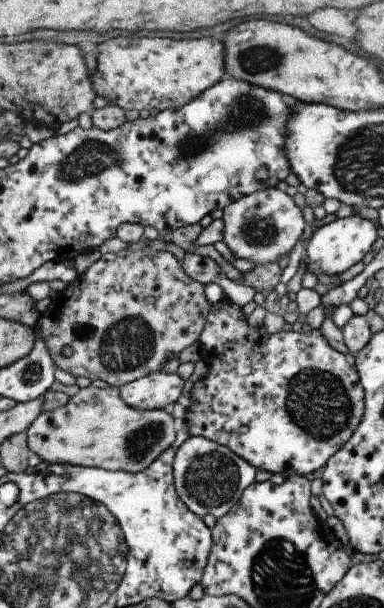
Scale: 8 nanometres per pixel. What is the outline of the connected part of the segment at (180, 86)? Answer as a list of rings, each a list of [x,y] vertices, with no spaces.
[[[114,37],[100,43],[96,71],[91,75],[95,95],[104,97],[108,104],[120,106],[124,111],[174,110],[185,106],[203,91],[216,85],[225,71],[225,53],[218,39],[160,39],[160,37]]]

